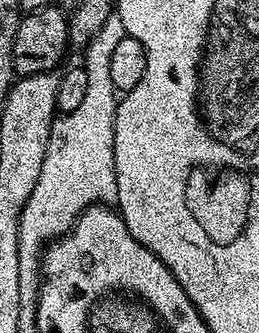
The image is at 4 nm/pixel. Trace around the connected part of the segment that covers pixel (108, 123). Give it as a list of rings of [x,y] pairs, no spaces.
[[[115,16],[108,17],[102,28],[88,41],[83,51],[82,65],[86,72],[86,96],[82,96],[82,104],[69,114],[61,113],[52,123],[50,140],[46,144],[46,160],[42,160],[42,172],[38,172],[38,184],[34,184],[34,192],[30,192],[30,200],[22,208],[22,216],[18,224],[18,280],[24,284],[25,293],[29,297],[29,305],[36,307],[38,283],[42,278],[42,255],[46,244],[63,238],[77,220],[86,211],[101,204],[112,204],[116,200],[116,169],[114,168],[114,120],[116,119],[116,103],[118,92],[114,88],[114,80],[110,80],[110,56],[114,56],[114,48],[118,48],[118,40],[126,35],[122,28],[122,20]]]

